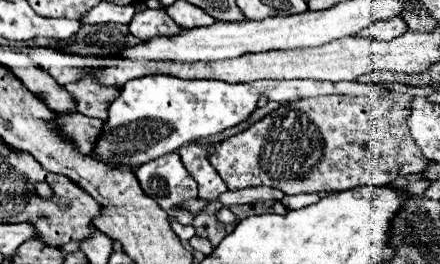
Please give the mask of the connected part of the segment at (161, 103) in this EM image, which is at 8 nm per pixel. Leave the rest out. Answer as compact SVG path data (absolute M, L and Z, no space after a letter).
M149 75L128 81L122 87L120 97L108 109L104 131L98 139L94 155L108 159L108 163L128 163L130 167L144 165L152 159L168 155L178 147L196 139L220 133L234 127L250 117L256 109L258 99L266 95L272 101L286 103L298 97L320 97L320 95L370 95L390 99L390 91L378 85L360 81L328 81L311 79L257 80L254 83L224 83L224 81L184 81L168 75Z

